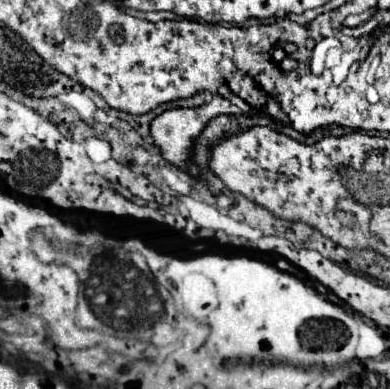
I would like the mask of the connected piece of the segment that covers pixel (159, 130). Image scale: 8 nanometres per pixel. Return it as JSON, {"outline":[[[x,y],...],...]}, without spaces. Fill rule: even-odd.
{"outline":[[[218,93],[214,95],[212,103],[206,103],[202,107],[196,107],[196,109],[170,109],[160,113],[154,121],[152,121],[152,127],[150,127],[150,135],[154,139],[154,145],[160,149],[162,147],[162,157],[176,165],[176,167],[182,167],[182,169],[188,169],[192,175],[198,175],[198,169],[188,161],[190,159],[190,149],[192,149],[192,143],[196,139],[196,135],[206,127],[206,123],[216,117],[216,115],[235,115],[239,116],[242,111],[230,101],[220,96]]]}

